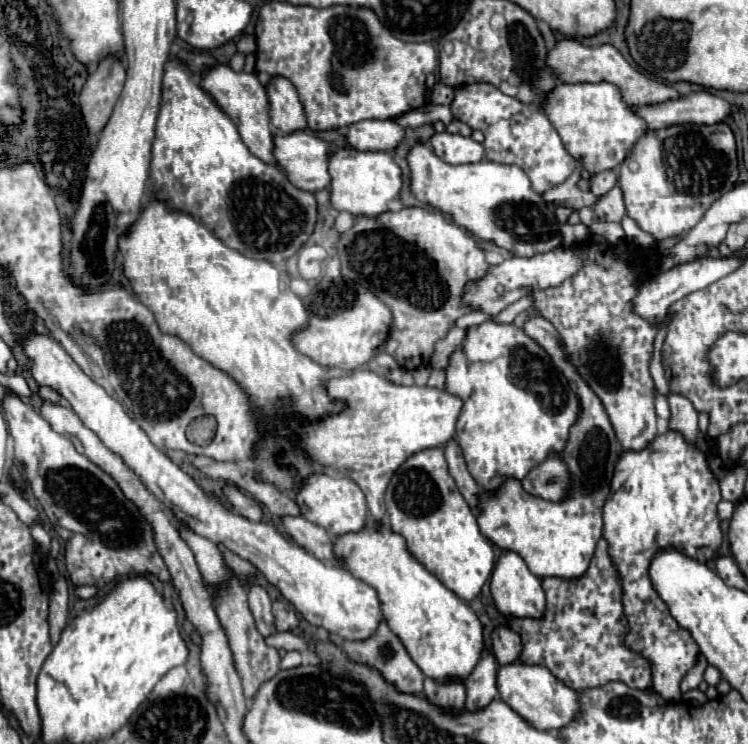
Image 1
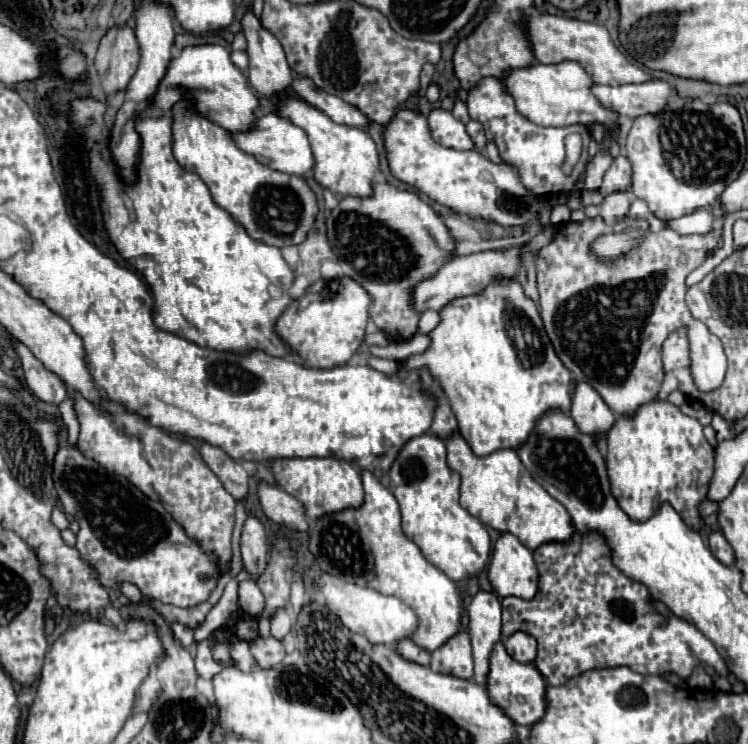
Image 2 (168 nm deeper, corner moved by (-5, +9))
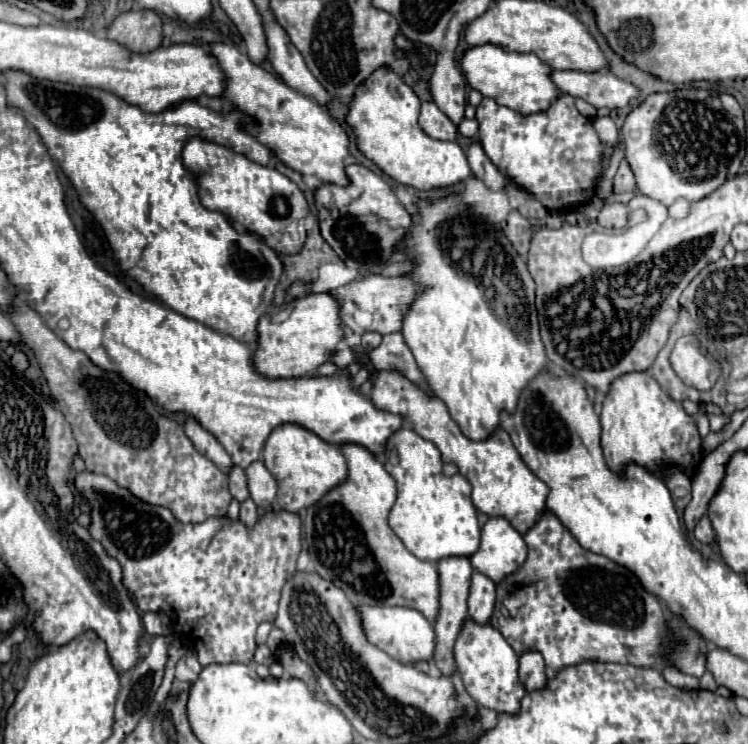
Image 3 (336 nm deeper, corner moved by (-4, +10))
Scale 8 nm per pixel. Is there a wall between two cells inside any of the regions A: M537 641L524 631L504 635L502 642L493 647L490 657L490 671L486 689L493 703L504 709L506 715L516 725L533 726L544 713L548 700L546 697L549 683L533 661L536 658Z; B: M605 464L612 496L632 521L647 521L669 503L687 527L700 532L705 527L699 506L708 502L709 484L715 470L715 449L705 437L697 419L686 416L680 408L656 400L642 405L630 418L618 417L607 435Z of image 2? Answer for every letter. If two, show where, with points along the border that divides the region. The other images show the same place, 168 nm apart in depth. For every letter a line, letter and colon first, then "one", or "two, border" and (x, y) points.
A: two, border (502, 641), (505, 650), (513, 658), (520, 662), (532, 663)
B: one

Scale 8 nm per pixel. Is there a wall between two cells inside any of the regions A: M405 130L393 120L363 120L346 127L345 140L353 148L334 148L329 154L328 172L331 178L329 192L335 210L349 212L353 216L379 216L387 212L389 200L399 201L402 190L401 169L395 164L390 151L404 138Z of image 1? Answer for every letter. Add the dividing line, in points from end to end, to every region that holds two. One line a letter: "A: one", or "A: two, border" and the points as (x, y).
A: two, border (353, 148), (381, 150), (389, 153)

